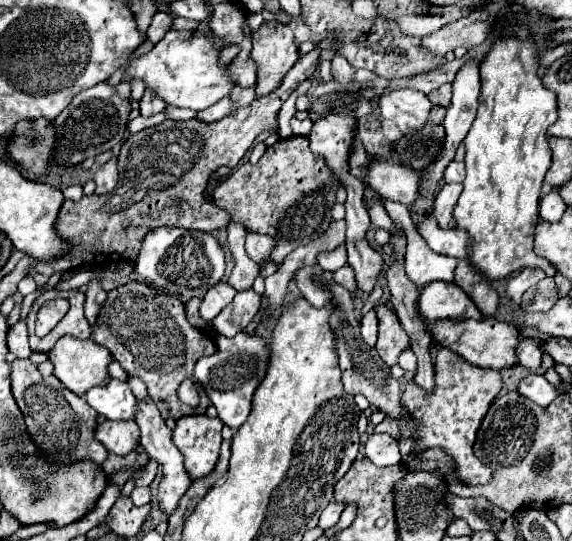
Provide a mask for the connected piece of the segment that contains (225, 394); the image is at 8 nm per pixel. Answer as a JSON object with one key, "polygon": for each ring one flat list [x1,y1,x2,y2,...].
{"polygon":[[240,332,234,338,216,338,216,352,212,356,202,356,194,366,196,380,204,386,208,398,218,410,218,418,236,430,242,426,252,410,252,396,256,388,260,386,260,380,266,376,270,360,268,344,258,334,246,334]]}

